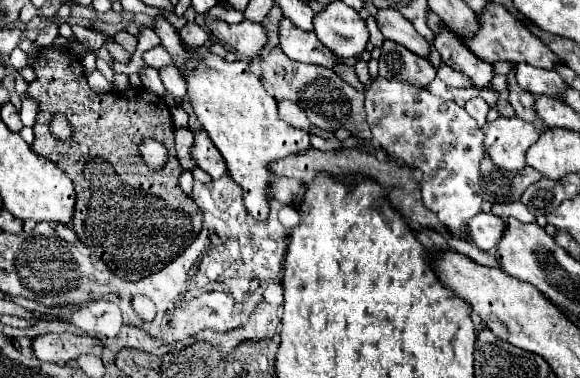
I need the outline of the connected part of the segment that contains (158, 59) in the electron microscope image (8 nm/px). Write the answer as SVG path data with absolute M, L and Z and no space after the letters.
M163 46L145 52L145 54L143 54L143 60L145 60L147 66L153 66L153 68L161 68L161 66L165 66L165 64L175 64L173 58L171 58L171 54L169 54Z

